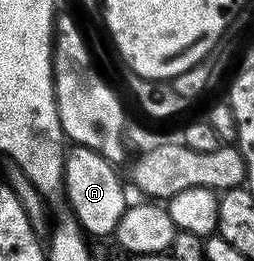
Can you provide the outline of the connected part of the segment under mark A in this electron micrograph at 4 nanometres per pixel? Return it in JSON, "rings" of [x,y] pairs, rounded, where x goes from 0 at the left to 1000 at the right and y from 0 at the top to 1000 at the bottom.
{"rings":[[[287,567],[252,605],[248,751],[268,751],[280,828],[350,912],[437,912],[457,889],[469,843],[512,789],[512,762],[488,743],[488,709],[457,667],[461,636],[406,586],[366,571]]]}

